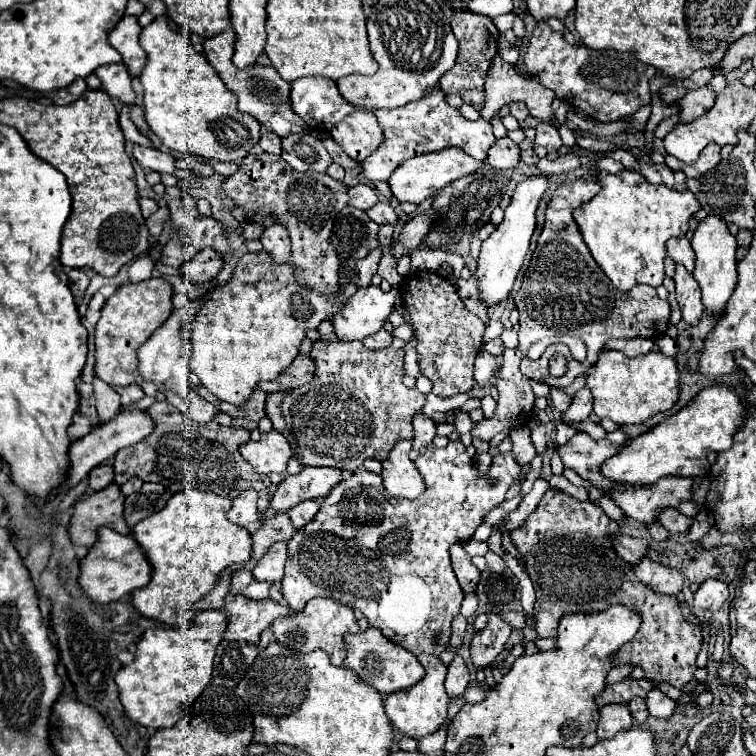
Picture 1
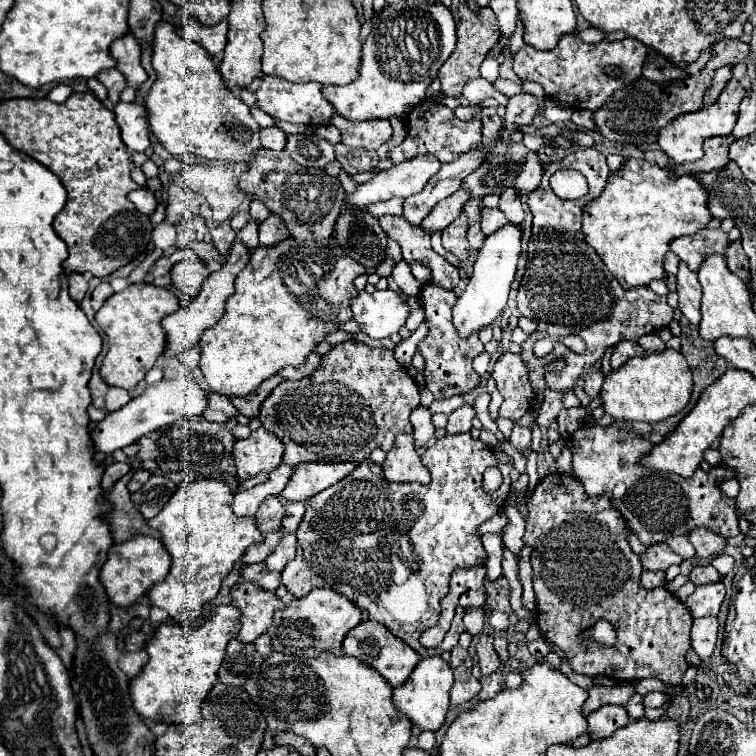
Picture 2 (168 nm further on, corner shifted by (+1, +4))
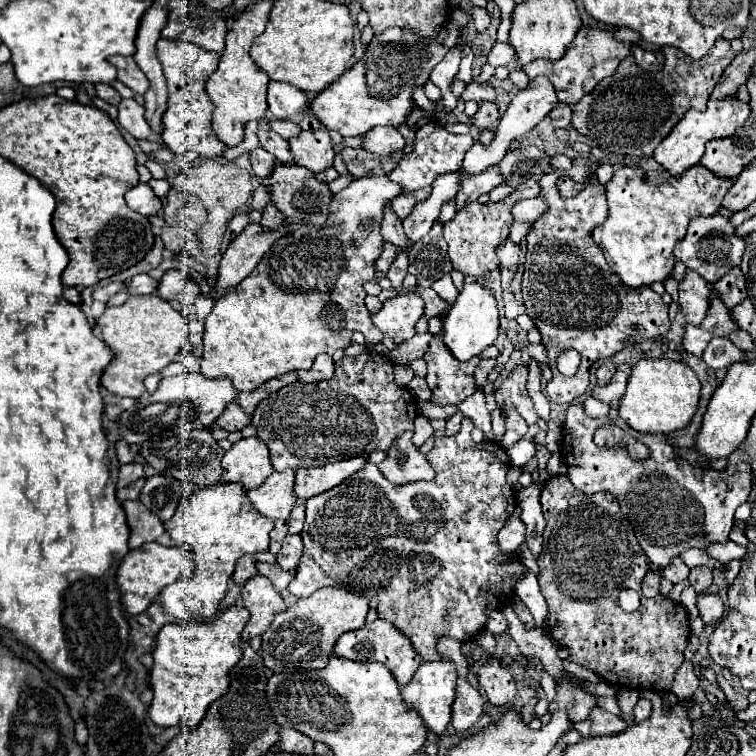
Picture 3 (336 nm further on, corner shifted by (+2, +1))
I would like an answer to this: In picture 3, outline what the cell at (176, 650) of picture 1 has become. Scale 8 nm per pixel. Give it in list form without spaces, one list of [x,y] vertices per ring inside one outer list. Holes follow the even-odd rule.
[[[230,606],[226,608],[220,616],[208,620],[208,622],[186,622],[186,624],[166,624],[158,636],[156,636],[156,648],[152,652],[154,666],[150,668],[150,688],[154,692],[154,698],[148,706],[148,718],[162,728],[170,726],[186,726],[186,728],[196,728],[200,720],[206,714],[206,708],[210,702],[220,698],[228,690],[228,672],[230,668],[240,660],[244,642],[240,638],[250,614],[246,608],[240,606]]]

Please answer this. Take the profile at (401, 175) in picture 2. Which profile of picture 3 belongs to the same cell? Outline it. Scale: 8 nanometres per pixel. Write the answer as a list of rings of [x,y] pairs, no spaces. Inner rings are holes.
[[[364,176],[364,178],[356,178],[350,182],[350,186],[346,186],[342,192],[338,192],[332,202],[330,202],[330,214],[328,214],[328,220],[326,220],[326,226],[324,228],[312,228],[312,226],[300,226],[292,232],[292,242],[290,242],[290,234],[288,236],[282,236],[278,238],[272,248],[264,254],[264,258],[260,260],[260,264],[256,266],[256,270],[252,270],[250,276],[246,276],[232,292],[228,292],[224,298],[220,298],[216,304],[214,304],[214,310],[206,316],[206,326],[204,328],[204,354],[202,354],[202,362],[200,362],[200,370],[206,378],[230,378],[234,382],[234,388],[238,392],[252,392],[256,388],[260,388],[266,380],[270,378],[276,378],[280,374],[286,374],[286,372],[292,372],[292,370],[300,370],[300,368],[310,368],[314,358],[320,354],[320,352],[326,352],[326,354],[332,354],[334,350],[338,348],[348,348],[350,346],[350,336],[354,330],[360,330],[364,336],[366,336],[366,342],[374,344],[374,342],[382,342],[382,334],[374,328],[372,320],[368,318],[368,310],[366,310],[366,304],[364,304],[364,282],[370,282],[374,276],[376,276],[376,270],[374,270],[374,260],[378,258],[380,250],[382,250],[382,236],[380,236],[380,222],[382,222],[382,214],[384,214],[384,206],[386,202],[390,202],[392,198],[396,198],[398,194],[402,194],[402,186],[398,186],[396,182],[392,182],[388,176]]]

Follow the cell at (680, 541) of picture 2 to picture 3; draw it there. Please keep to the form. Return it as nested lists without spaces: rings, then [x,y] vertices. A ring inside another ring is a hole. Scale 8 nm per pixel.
[[[690,548],[690,550],[686,550],[686,552],[682,552],[680,554],[680,558],[690,566],[690,568],[694,568],[694,566],[708,566],[708,568],[720,568],[720,570],[726,570],[726,566],[724,564],[720,564],[720,562],[716,562],[716,560],[712,560],[704,550],[698,550],[698,548]]]

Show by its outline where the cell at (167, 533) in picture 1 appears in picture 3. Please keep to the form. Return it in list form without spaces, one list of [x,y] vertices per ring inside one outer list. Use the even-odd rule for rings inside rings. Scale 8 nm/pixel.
[[[214,484],[196,490],[176,508],[170,522],[164,528],[172,536],[172,545],[178,548],[186,560],[194,560],[196,568],[190,580],[178,580],[160,592],[164,610],[178,620],[204,622],[218,612],[218,604],[224,600],[228,580],[234,572],[234,564],[242,554],[256,554],[268,550],[268,534],[274,528],[274,520],[258,514],[246,500],[242,484]]]

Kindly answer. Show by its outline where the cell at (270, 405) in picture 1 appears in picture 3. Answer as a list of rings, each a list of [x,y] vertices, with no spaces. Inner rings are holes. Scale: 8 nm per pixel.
[[[364,352],[360,356],[344,356],[342,360],[336,362],[334,378],[326,382],[314,382],[314,384],[304,384],[304,382],[294,382],[274,394],[270,394],[266,400],[258,404],[254,410],[252,424],[258,430],[258,438],[266,442],[268,438],[268,448],[272,456],[272,466],[274,470],[282,472],[286,468],[298,470],[298,468],[316,468],[332,462],[340,462],[350,456],[370,456],[374,450],[388,452],[392,440],[406,432],[414,430],[414,418],[416,418],[416,402],[412,394],[398,386],[392,376],[394,364],[390,358],[382,354],[372,354]],[[304,432],[320,432],[316,436],[294,436],[294,434],[304,434]]]

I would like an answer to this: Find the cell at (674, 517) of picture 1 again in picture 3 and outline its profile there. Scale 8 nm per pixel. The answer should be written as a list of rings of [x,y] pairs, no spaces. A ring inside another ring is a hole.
[[[728,540],[728,544],[718,544],[716,542],[714,546],[708,546],[706,552],[708,552],[710,558],[714,558],[714,560],[718,560],[722,564],[728,564],[732,558],[744,558],[744,554],[748,550],[742,548],[742,546],[738,546],[738,544],[734,544],[732,540]]]

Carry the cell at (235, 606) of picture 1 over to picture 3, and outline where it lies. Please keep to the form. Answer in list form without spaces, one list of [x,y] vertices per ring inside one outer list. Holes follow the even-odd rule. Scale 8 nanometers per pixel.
[[[254,576],[242,586],[242,602],[250,612],[250,620],[242,632],[242,640],[248,642],[254,636],[262,636],[272,624],[274,614],[284,612],[286,604],[282,596],[272,588],[264,576]]]

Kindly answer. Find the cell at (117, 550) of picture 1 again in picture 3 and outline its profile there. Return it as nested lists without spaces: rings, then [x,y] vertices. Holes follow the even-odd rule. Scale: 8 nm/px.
[[[150,542],[146,546],[130,550],[122,558],[116,570],[116,584],[118,584],[120,602],[124,606],[124,612],[130,616],[144,612],[154,602],[154,598],[160,594],[164,586],[174,584],[180,578],[190,578],[192,570],[194,570],[194,562],[186,560],[186,556],[178,548],[168,548],[158,542]]]

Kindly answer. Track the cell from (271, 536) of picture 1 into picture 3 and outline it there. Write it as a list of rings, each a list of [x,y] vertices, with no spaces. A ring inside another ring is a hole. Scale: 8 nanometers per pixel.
[[[246,554],[246,556],[242,556],[238,562],[236,562],[236,570],[234,570],[234,574],[232,574],[232,578],[234,578],[234,582],[236,584],[244,584],[250,576],[256,576],[258,572],[256,572],[256,556],[252,556],[252,554]]]

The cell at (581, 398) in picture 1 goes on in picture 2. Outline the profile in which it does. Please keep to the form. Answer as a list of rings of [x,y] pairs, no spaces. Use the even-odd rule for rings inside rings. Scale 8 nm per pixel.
[[[591,371],[591,373],[587,375],[587,379],[585,379],[585,391],[589,393],[591,399],[595,399],[595,397],[599,395],[603,381],[605,381],[605,375],[603,375],[601,371]]]

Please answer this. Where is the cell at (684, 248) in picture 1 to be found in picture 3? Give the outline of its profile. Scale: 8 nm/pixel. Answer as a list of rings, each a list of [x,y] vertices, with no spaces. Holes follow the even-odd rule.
[[[714,214],[714,216],[708,216],[708,218],[694,218],[690,222],[688,234],[674,248],[674,258],[678,262],[682,262],[688,270],[698,272],[706,282],[714,284],[732,266],[740,264],[742,252],[744,252],[744,238],[734,234],[734,226],[728,222],[728,218]]]

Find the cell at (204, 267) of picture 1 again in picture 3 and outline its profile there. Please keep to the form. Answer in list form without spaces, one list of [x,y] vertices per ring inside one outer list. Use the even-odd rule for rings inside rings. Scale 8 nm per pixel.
[[[172,268],[166,270],[160,284],[158,284],[158,296],[162,296],[168,302],[180,302],[182,306],[194,304],[194,300],[200,296],[200,288],[194,282],[194,278],[186,276],[182,270]]]

